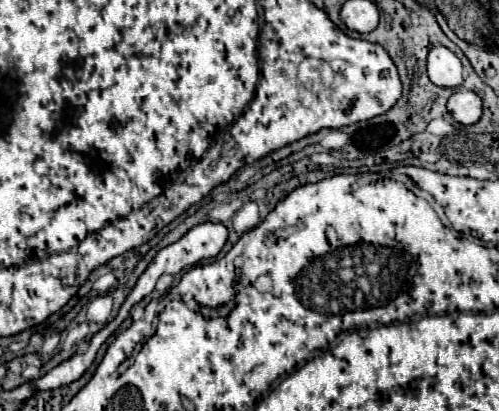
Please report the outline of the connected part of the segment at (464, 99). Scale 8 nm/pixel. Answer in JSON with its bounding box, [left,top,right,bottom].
[447,90,483,126]

